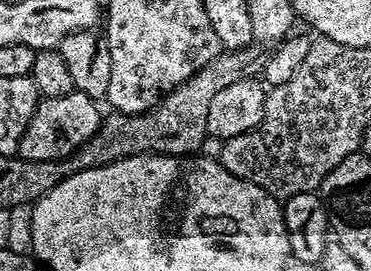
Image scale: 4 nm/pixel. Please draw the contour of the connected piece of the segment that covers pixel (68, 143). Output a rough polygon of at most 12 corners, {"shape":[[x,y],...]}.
{"shape":[[41,98],[17,154],[64,159],[100,128],[94,99]]}

